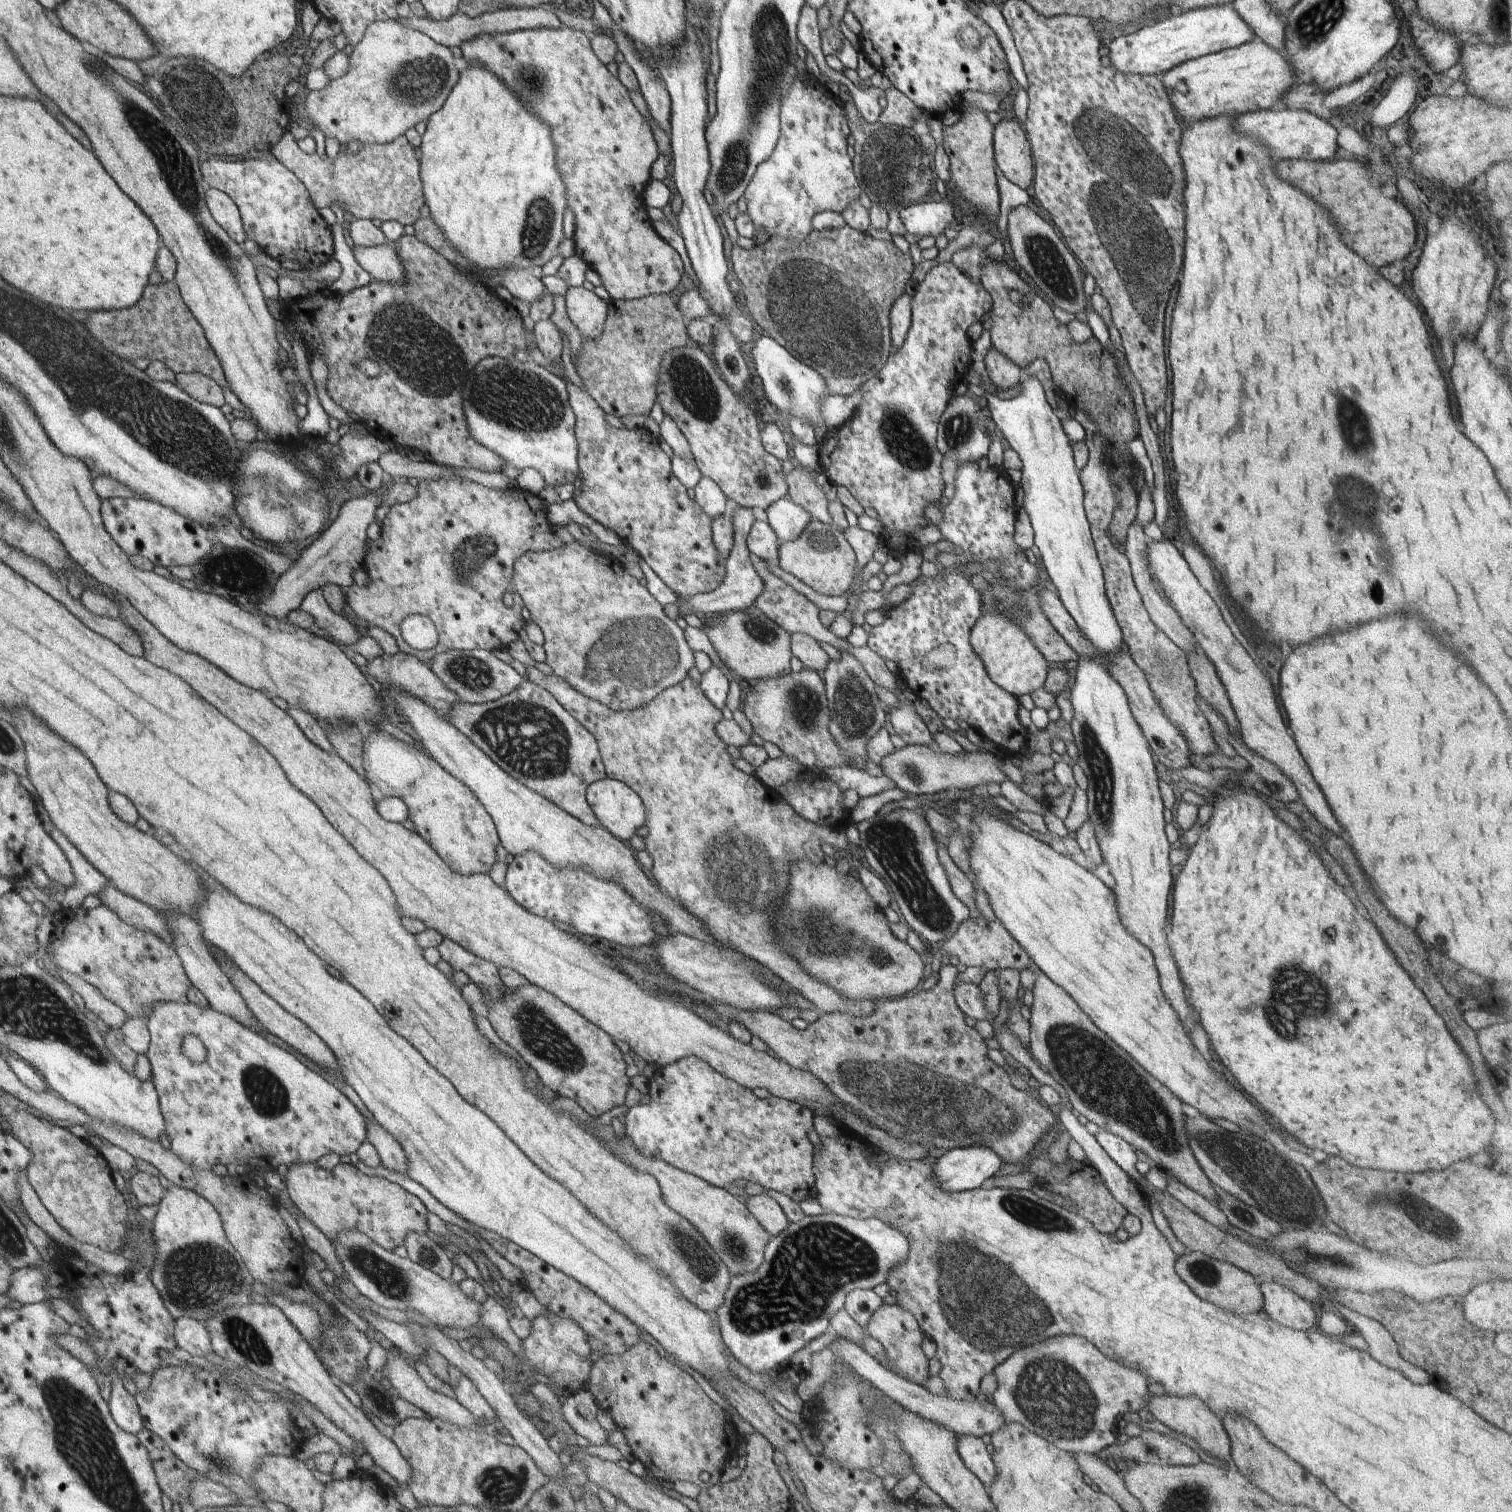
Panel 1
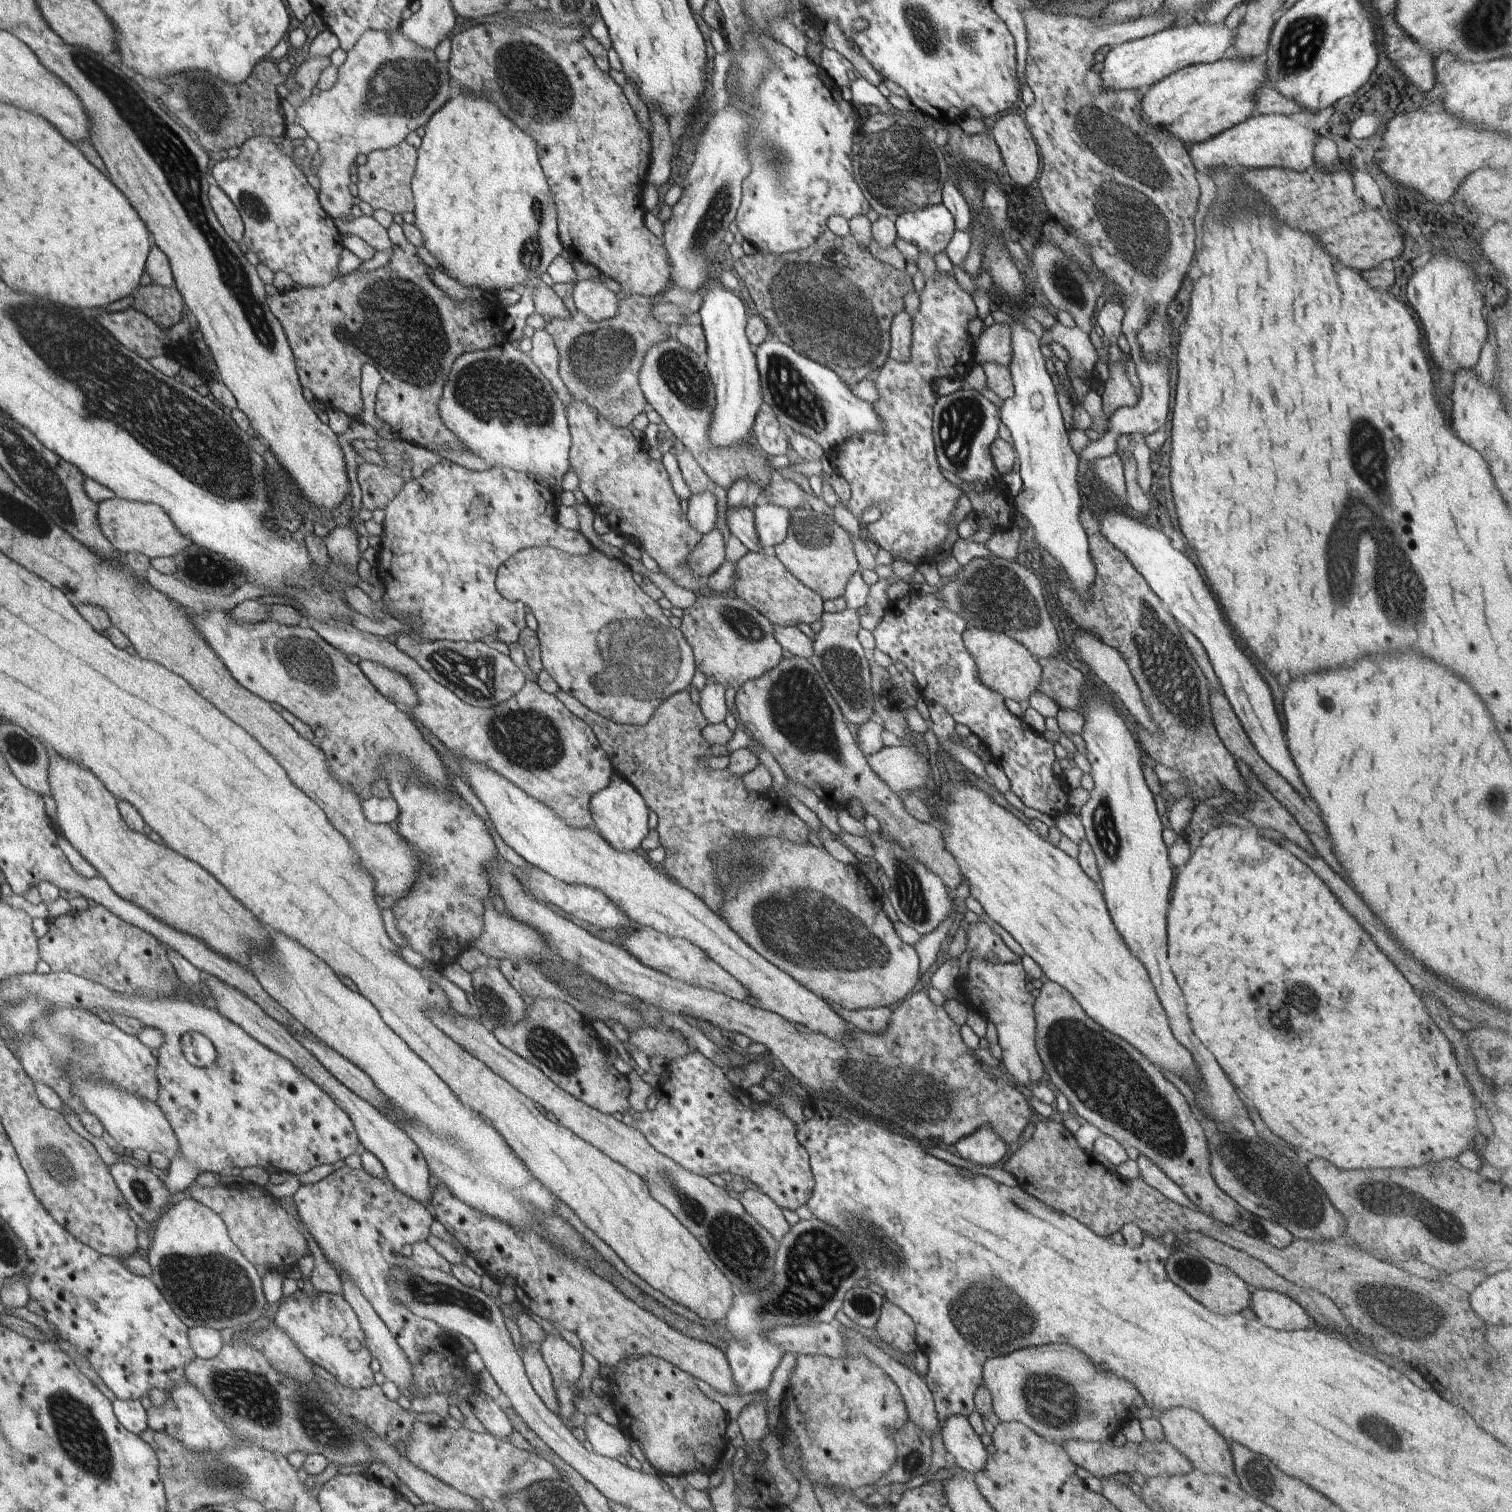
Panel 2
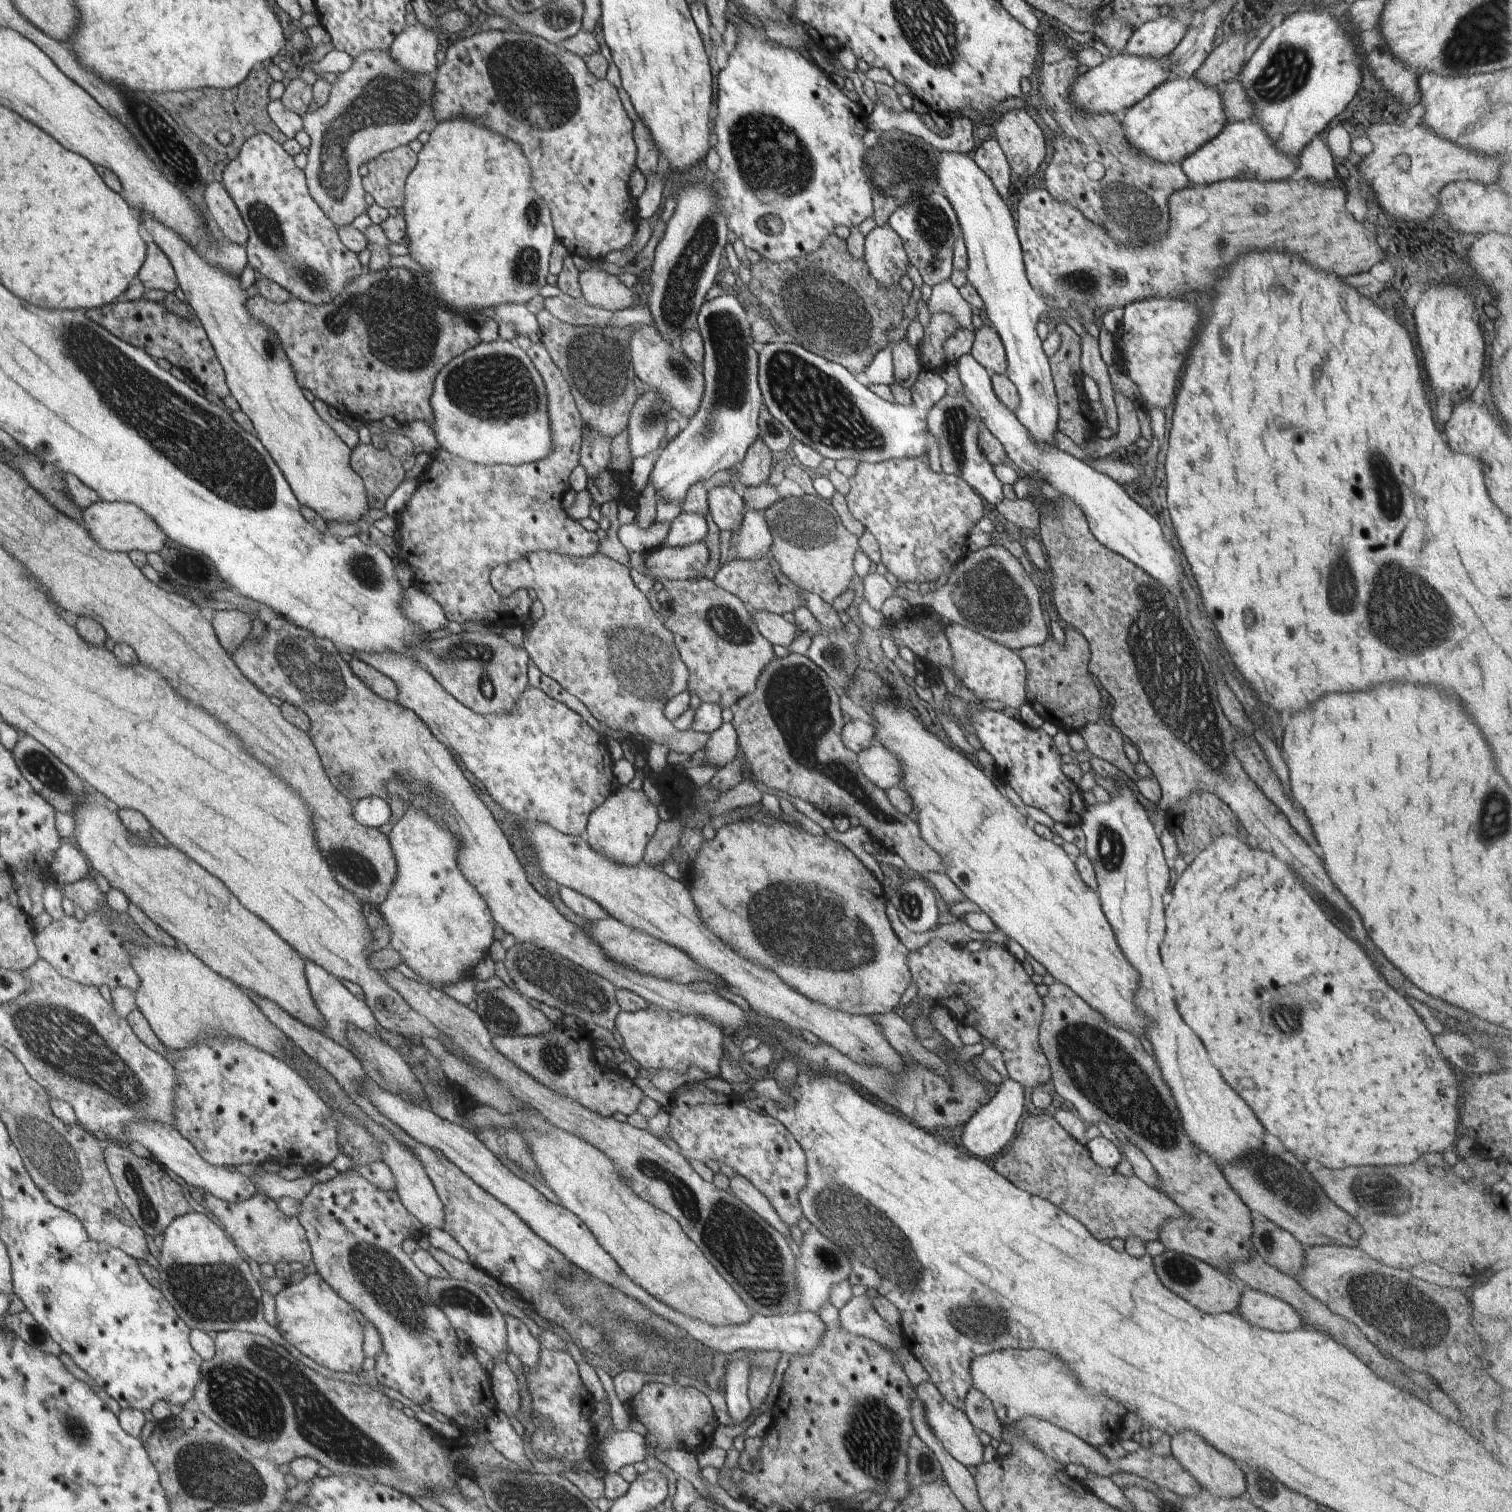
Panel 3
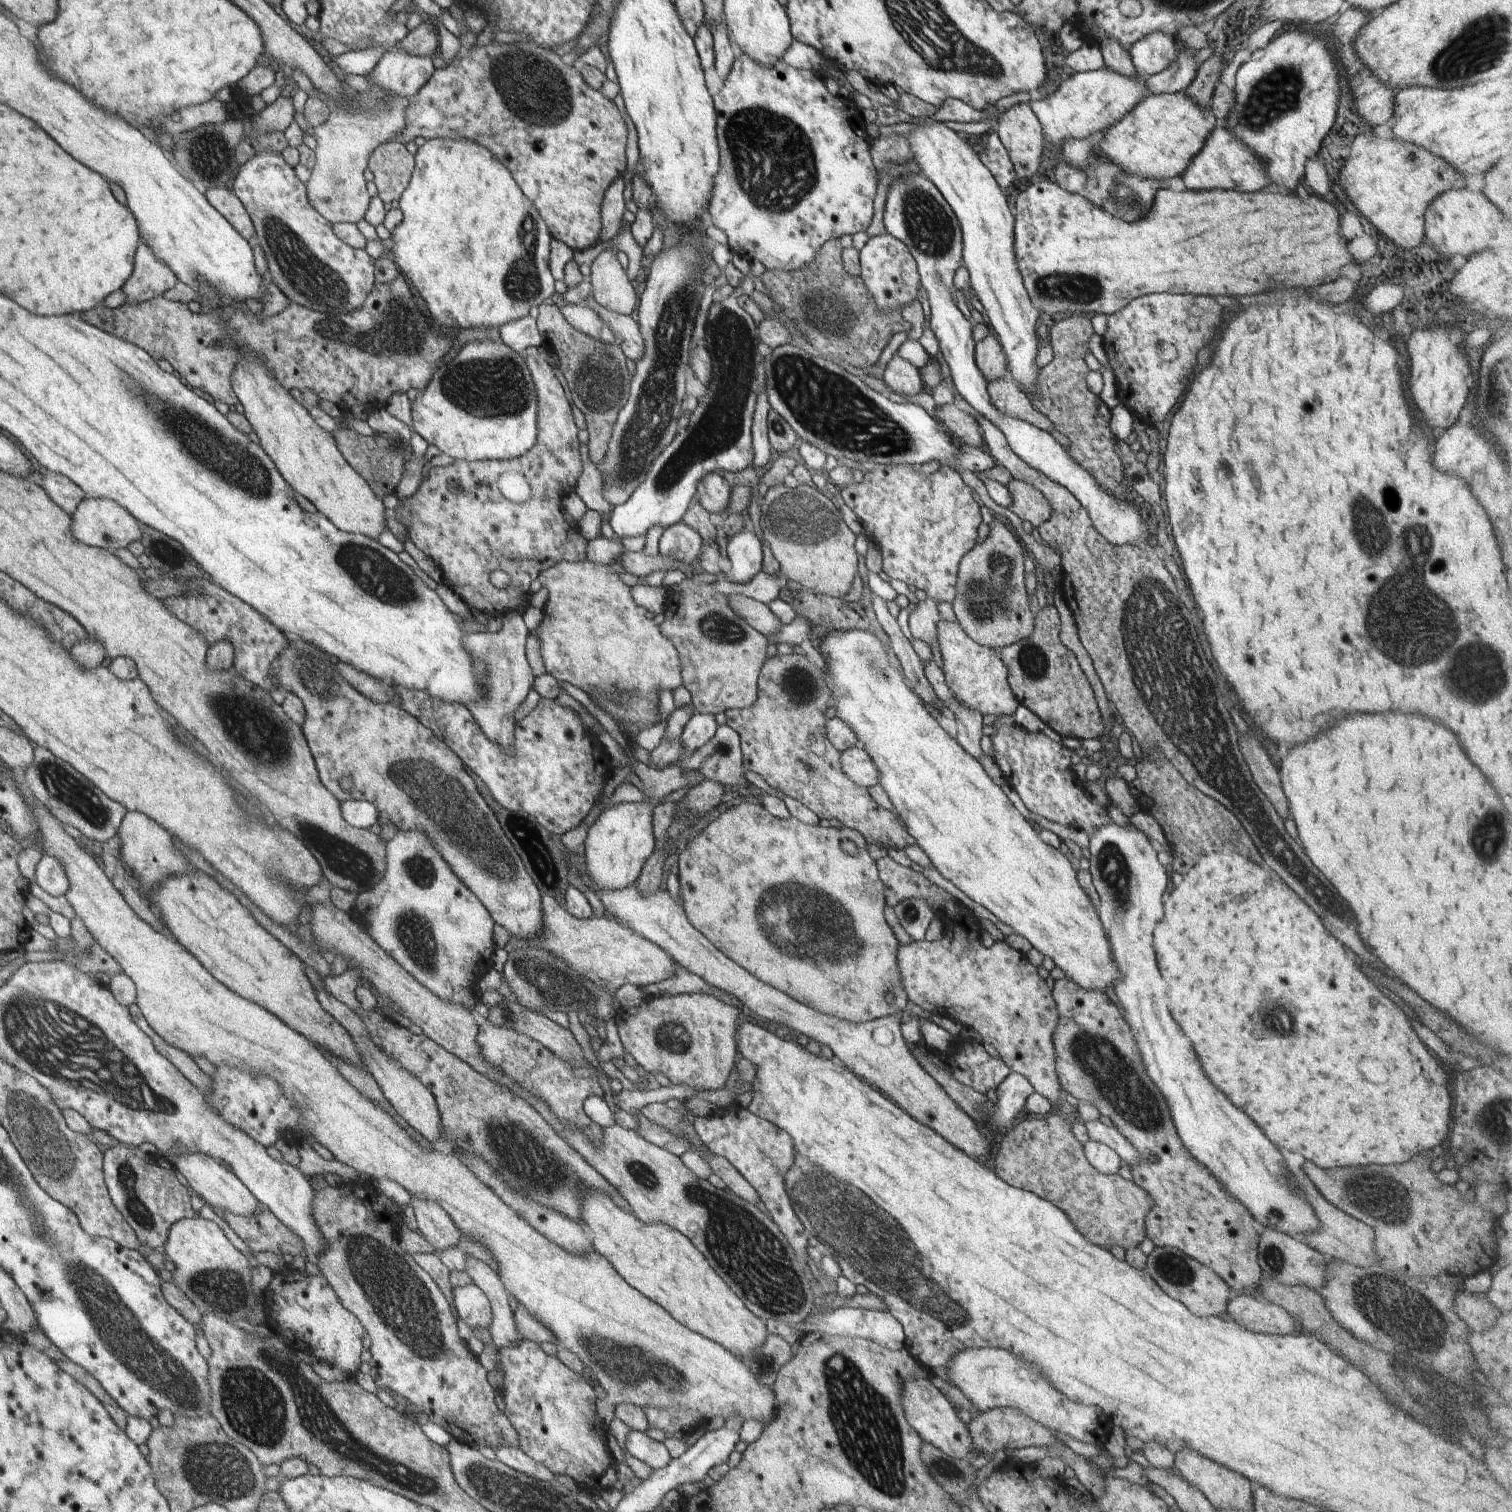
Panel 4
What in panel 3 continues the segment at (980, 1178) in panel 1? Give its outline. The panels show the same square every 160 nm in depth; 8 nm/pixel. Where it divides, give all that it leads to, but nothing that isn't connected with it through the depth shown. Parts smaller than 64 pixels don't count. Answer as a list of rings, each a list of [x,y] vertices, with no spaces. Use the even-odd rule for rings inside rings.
[[[1010,1078],[1002,1081],[994,1097],[982,1105],[959,1130],[960,1142],[979,1158],[990,1158],[998,1154],[1012,1138],[1018,1120],[1024,1114],[1024,1109],[1024,1087]]]

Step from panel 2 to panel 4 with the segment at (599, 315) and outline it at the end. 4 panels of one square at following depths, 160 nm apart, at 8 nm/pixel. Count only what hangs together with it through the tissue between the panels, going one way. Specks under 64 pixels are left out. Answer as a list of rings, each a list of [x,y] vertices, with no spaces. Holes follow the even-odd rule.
[[[606,248],[591,265],[591,296],[604,308],[621,315],[630,315],[636,308],[636,292],[622,270],[616,249]]]

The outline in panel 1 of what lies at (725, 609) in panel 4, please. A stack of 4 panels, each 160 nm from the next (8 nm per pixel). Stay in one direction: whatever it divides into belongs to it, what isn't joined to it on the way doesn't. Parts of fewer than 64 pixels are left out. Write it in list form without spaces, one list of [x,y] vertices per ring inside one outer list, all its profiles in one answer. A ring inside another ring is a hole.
[[[750,605],[743,611],[732,611],[722,616],[705,616],[701,621],[703,625],[699,629],[708,635],[721,662],[738,680],[772,678],[791,672],[790,657],[793,654],[790,634],[771,618],[764,616],[756,606]]]

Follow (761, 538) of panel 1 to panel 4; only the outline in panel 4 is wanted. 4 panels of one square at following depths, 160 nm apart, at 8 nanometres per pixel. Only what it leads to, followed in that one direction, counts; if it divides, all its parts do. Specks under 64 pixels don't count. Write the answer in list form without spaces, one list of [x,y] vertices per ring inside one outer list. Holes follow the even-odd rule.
[[[712,472],[705,474],[697,484],[694,496],[701,507],[709,513],[725,512],[731,495],[731,486],[718,474]]]

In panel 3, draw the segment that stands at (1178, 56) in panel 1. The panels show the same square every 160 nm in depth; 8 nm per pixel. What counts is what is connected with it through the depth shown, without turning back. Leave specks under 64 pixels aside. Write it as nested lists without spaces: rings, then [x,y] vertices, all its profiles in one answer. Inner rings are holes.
[[[1128,54],[1110,56],[1097,67],[1088,69],[1087,73],[1077,75],[1069,98],[1080,111],[1120,116],[1133,104],[1140,102],[1153,88],[1170,79],[1173,73],[1169,62],[1169,55],[1161,59]]]

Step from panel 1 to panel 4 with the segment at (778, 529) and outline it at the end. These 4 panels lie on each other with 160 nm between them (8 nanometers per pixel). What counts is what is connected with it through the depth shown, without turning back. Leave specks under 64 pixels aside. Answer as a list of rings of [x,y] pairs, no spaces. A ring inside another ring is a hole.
[[[745,528],[727,544],[727,557],[732,563],[725,578],[730,582],[750,582],[762,570],[762,542],[754,530]]]

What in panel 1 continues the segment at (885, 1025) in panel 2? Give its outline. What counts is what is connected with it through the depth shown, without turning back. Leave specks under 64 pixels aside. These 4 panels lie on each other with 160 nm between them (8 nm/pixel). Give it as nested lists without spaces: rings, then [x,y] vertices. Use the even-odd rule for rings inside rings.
[[[532,665],[525,666],[527,670],[527,678],[529,681],[540,685],[542,688],[547,689],[555,699],[559,701],[561,705],[572,716],[576,717],[588,730],[595,736],[598,741],[599,751],[602,753],[603,763],[606,766],[607,776],[610,778],[624,781],[627,785],[633,789],[636,788],[636,792],[640,796],[643,796],[644,804],[647,806],[647,823],[649,834],[645,838],[645,850],[653,858],[653,867],[649,872],[649,875],[654,878],[658,886],[666,891],[671,897],[674,897],[693,914],[696,915],[707,926],[709,933],[712,933],[720,942],[728,946],[728,948],[737,949],[742,955],[753,959],[758,964],[768,968],[772,973],[778,975],[785,983],[792,986],[805,998],[806,1001],[812,1004],[820,1014],[821,1013],[849,1013],[853,1017],[869,1017],[876,1008],[875,1001],[861,1000],[853,1001],[852,999],[846,999],[839,992],[836,992],[831,986],[827,984],[815,981],[804,969],[800,966],[796,959],[791,957],[786,951],[784,951],[776,942],[773,936],[772,920],[775,917],[773,915],[777,905],[780,904],[780,900],[784,900],[785,892],[787,891],[787,884],[789,883],[789,868],[792,861],[808,859],[815,865],[824,861],[824,852],[822,851],[822,843],[827,842],[832,846],[840,849],[848,849],[848,837],[846,837],[846,830],[842,828],[832,828],[822,825],[814,824],[812,821],[802,818],[790,805],[776,806],[776,796],[772,794],[772,790],[766,785],[762,784],[754,775],[746,774],[739,768],[736,768],[733,763],[733,758],[726,752],[728,746],[715,731],[716,725],[723,719],[723,712],[718,710],[711,702],[706,698],[704,692],[702,692],[701,686],[693,682],[690,677],[686,677],[681,683],[678,683],[674,688],[668,688],[662,695],[659,695],[652,703],[648,703],[646,707],[640,707],[634,711],[616,711],[613,708],[608,708],[608,705],[602,704],[599,701],[595,701],[585,697],[583,693],[580,693],[577,689],[572,688],[568,681],[556,675],[545,675],[540,672],[538,668]],[[760,800],[762,802],[768,802],[770,806],[774,804],[774,808],[760,808]]]

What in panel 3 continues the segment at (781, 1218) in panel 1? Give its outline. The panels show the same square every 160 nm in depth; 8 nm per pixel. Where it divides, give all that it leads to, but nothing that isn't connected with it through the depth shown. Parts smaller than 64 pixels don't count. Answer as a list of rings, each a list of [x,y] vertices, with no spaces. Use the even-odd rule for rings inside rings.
[[[738,1173],[730,1178],[731,1192],[736,1195],[748,1208],[767,1220],[780,1234],[788,1236],[789,1226],[778,1216],[770,1201],[749,1180]]]

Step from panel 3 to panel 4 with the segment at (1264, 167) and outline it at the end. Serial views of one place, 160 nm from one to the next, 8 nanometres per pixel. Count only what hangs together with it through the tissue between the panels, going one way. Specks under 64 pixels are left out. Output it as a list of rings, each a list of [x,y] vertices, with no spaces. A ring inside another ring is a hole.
[[[1215,128],[1206,139],[1200,152],[1192,159],[1186,172],[1180,177],[1186,189],[1191,191],[1222,189],[1253,193],[1265,188],[1270,182],[1265,178],[1261,162],[1232,131]]]

